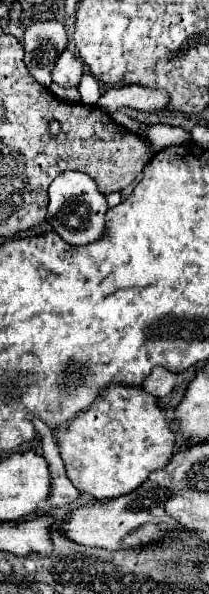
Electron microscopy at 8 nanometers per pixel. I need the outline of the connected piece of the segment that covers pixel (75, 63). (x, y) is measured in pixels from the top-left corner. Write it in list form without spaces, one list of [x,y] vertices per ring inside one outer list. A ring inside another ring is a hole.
[[[68,49],[58,57],[58,61],[56,61],[54,69],[52,69],[52,81],[62,85],[62,87],[78,85],[82,75],[84,75],[82,61]]]

